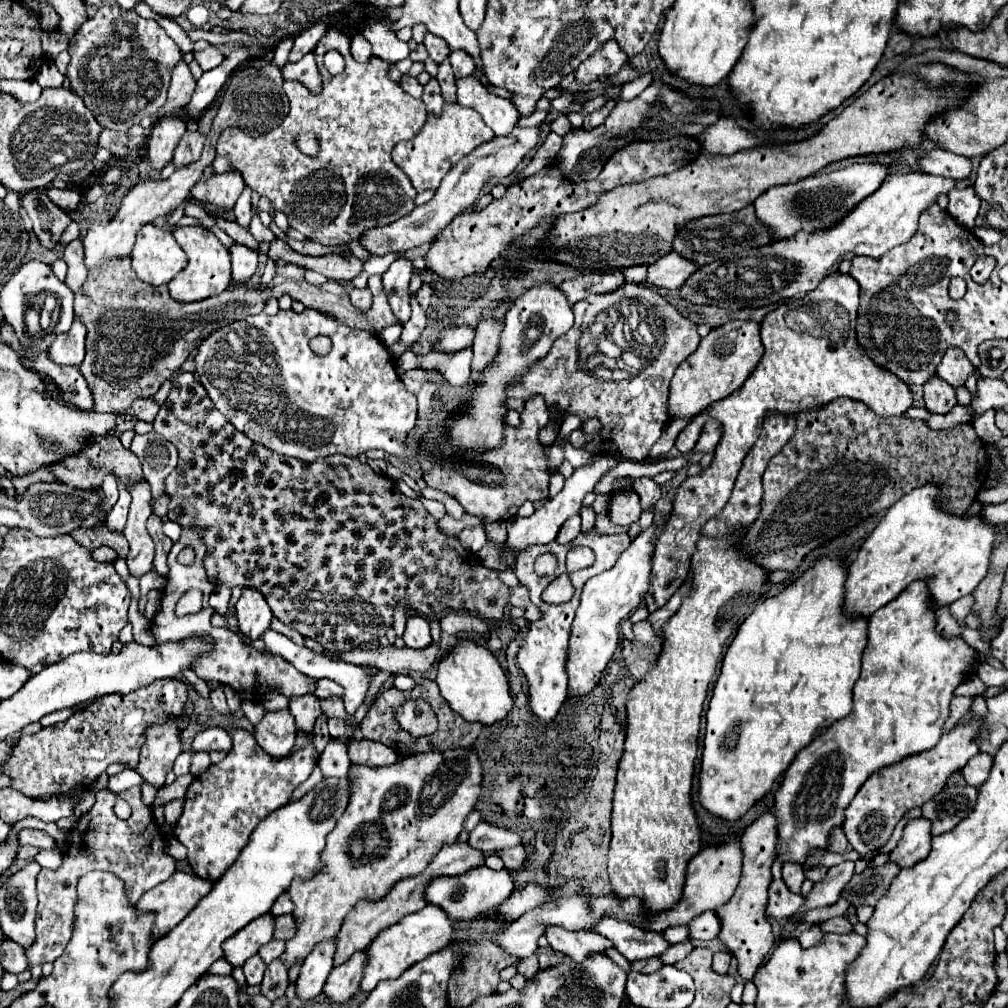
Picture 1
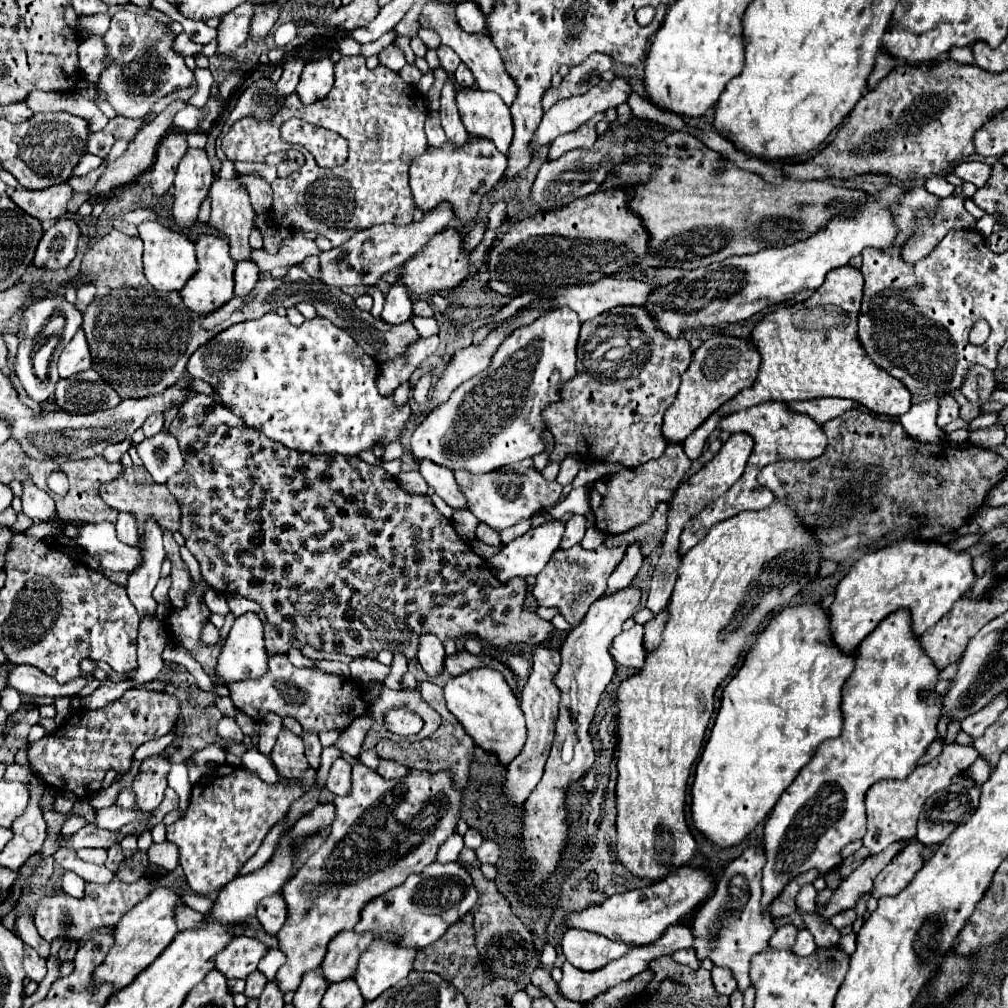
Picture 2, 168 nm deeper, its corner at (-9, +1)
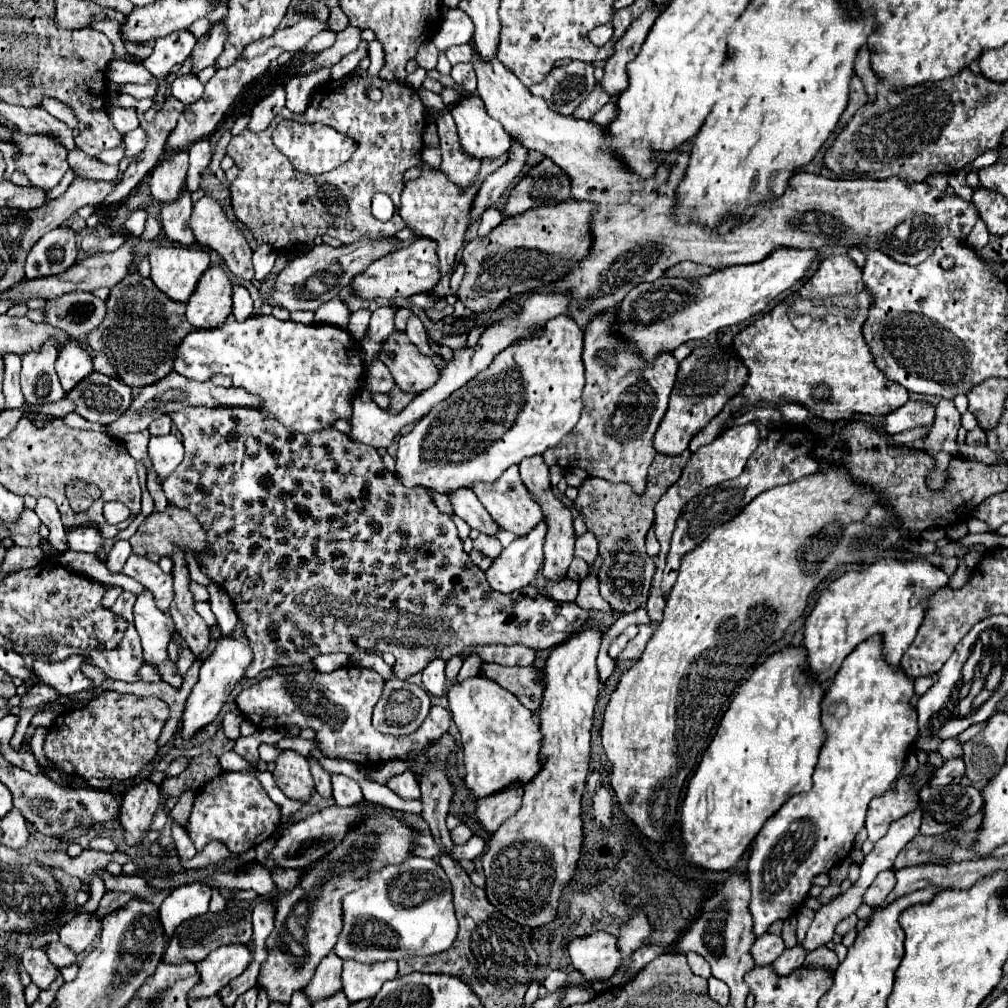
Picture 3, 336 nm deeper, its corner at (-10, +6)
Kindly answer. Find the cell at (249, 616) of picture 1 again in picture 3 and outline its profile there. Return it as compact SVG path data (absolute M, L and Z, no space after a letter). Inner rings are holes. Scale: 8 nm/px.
M238 620L234 632L230 636L222 636L218 640L216 648L212 650L212 654L204 660L204 664L200 668L200 680L196 682L196 686L192 688L192 692L190 692L188 700L186 700L184 738L190 738L196 730L200 730L206 724L214 722L214 718L218 716L218 712L226 704L230 692L234 690L234 686L244 678L244 672L248 670L252 660L254 660L254 652L252 652L250 640L248 640L248 636L244 632L244 624Z

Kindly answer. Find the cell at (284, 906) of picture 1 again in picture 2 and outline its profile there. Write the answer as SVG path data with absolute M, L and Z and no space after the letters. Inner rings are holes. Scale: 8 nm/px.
M271 895L269 899L265 899L265 903L261 903L261 907L257 907L257 919L269 935L277 935L277 931L285 923L285 917L287 907L281 895Z

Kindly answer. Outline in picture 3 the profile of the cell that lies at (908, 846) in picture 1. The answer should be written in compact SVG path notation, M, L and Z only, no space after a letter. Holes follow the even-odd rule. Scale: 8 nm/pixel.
M888 868L888 870L882 870L876 880L870 884L870 888L866 890L864 894L864 902L870 904L870 906L880 906L884 904L886 896L894 890L896 886L896 870L894 868Z

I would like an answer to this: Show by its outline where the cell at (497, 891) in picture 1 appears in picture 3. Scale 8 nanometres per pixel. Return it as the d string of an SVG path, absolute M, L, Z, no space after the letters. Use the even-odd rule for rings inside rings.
M420 856L406 860L402 866L386 866L378 874L370 874L370 878L364 880L354 894L348 894L342 900L342 908L344 908L344 930L338 936L338 944L334 950L344 960L354 958L358 962L378 962L390 958L402 960L406 956L436 954L448 950L458 933L452 886L448 882L448 876L440 864Z

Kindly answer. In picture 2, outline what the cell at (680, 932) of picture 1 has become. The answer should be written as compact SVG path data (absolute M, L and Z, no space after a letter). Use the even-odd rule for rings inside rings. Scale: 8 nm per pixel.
M569 929L563 935L561 949L565 959L581 971L597 971L629 951L625 943L615 943L603 935L581 929Z

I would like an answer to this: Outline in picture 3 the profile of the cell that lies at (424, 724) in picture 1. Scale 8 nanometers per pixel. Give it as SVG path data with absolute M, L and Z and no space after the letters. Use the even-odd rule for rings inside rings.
M342 666L334 672L296 672L296 674L274 674L260 682L244 688L238 694L240 712L252 720L258 728L284 728L296 724L300 728L316 730L320 750L334 758L346 758L358 764L376 764L394 758L404 758L410 752L418 752L450 728L450 712L442 706L434 706L426 722L408 736L388 736L372 726L372 708L382 694L384 678L370 668Z

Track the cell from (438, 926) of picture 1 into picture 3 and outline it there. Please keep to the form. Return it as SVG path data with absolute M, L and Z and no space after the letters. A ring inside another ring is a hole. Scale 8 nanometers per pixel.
M346 960L342 970L342 990L350 998L350 1002L374 998L386 980L396 978L396 972L398 962L394 960L374 964Z

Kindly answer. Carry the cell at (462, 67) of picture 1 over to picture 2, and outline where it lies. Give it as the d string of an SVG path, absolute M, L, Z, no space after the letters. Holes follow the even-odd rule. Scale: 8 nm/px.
M461 63L459 67L457 67L457 71L455 71L455 77L457 77L457 83L461 85L461 87L473 87L475 85L475 79L473 79L473 73L467 69L467 65L465 63Z

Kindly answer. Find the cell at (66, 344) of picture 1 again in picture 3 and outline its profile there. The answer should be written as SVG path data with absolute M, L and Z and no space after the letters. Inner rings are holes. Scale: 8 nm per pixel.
M70 338L66 346L62 346L58 360L56 360L56 372L60 378L60 384L64 390L72 390L78 380L82 380L86 374L94 370L90 354L80 346L78 340Z

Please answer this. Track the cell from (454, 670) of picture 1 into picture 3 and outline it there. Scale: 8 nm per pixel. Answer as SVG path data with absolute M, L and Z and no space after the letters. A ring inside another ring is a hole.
M472 676L456 682L448 690L448 704L452 718L460 730L464 748L466 786L476 798L490 796L510 782L528 782L540 770L538 752L542 734L532 722L532 714L522 702L486 676Z

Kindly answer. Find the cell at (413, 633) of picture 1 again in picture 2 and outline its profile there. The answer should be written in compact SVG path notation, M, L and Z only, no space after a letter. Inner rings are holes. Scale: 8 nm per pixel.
M421 635L417 661L429 677L439 677L443 673L441 663L445 661L445 649L435 635Z

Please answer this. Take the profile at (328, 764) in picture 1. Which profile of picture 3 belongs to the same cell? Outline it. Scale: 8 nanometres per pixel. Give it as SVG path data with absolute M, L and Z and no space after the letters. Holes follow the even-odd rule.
M332 774L332 796L336 806L352 806L362 800L362 790L356 780L344 774Z

